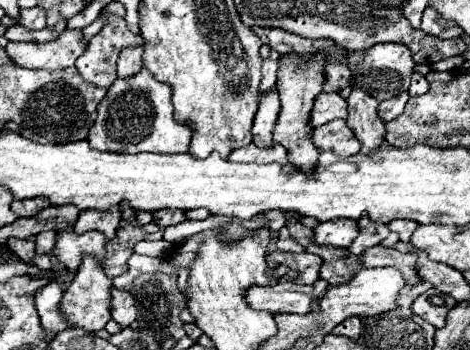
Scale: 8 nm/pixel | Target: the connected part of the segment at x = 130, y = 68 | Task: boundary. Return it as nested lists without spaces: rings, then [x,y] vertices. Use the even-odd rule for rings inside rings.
[[[137,45],[137,47],[123,47],[121,55],[117,59],[117,75],[119,77],[123,77],[123,75],[135,75],[143,67],[141,55],[143,55],[141,45]]]

